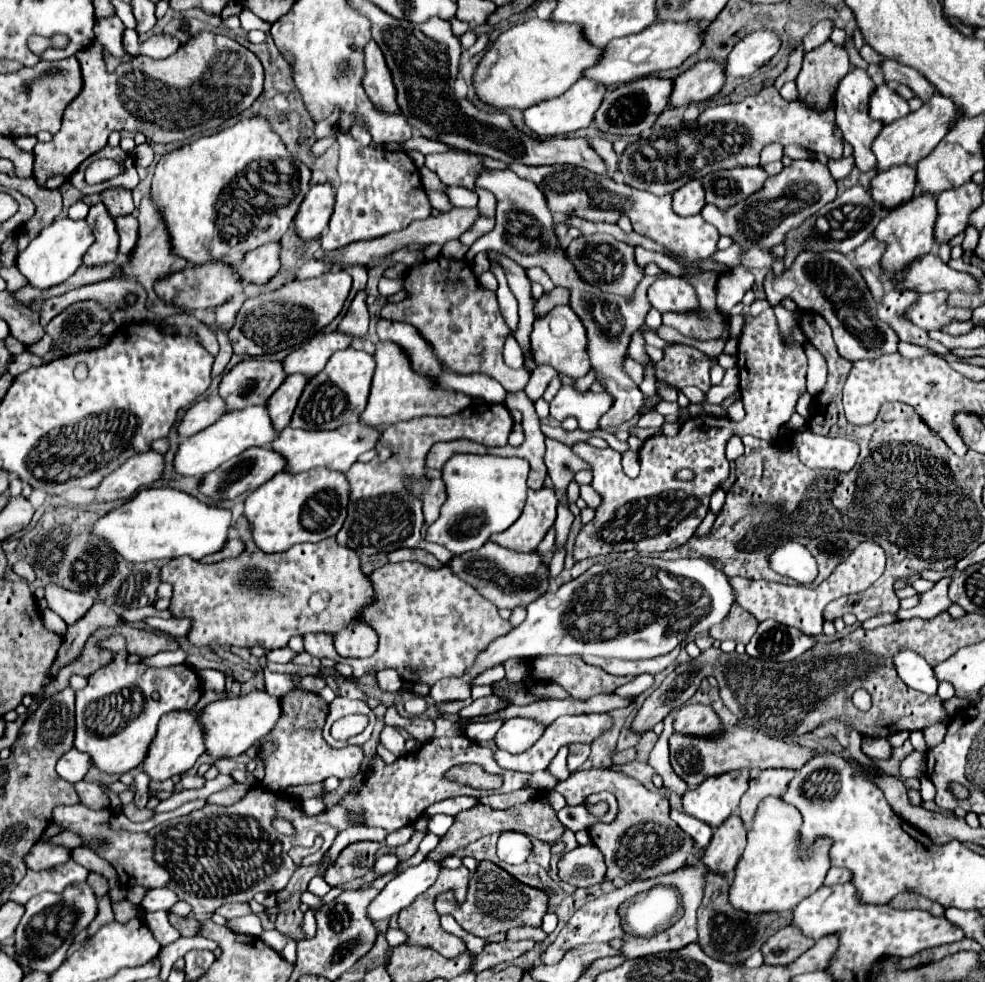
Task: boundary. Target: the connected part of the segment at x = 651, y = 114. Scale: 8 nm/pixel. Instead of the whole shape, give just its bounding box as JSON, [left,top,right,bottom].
[594,76,672,136]

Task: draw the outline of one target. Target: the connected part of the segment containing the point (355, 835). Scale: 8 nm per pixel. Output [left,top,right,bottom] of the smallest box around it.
[322,826,386,862]

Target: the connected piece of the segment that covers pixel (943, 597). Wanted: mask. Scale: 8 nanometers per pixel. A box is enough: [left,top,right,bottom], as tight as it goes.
[900,578,952,620]

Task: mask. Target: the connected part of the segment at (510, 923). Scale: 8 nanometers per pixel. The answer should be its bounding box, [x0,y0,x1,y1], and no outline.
[436,860,548,936]

